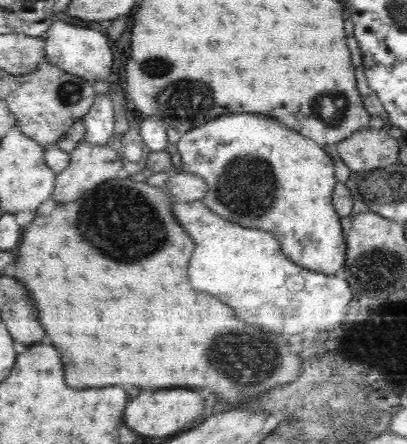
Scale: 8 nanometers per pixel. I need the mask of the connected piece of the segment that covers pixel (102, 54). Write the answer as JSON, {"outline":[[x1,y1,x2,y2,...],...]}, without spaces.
{"outline":[[57,20,53,22,46,32,45,40,45,61,53,64,65,72,75,74,91,83,107,79,113,67,113,55,109,48,107,35,79,25]]}

